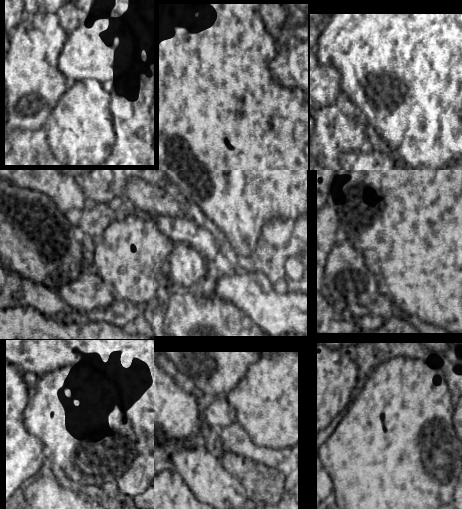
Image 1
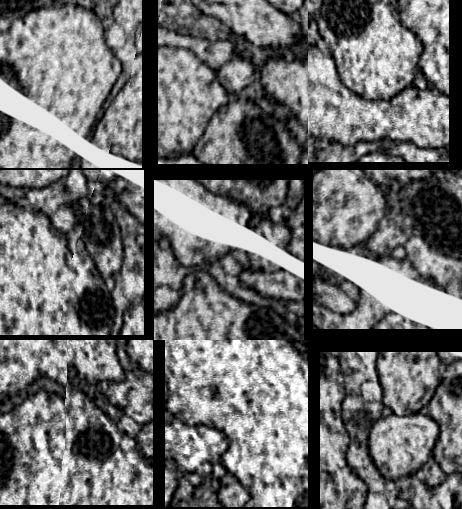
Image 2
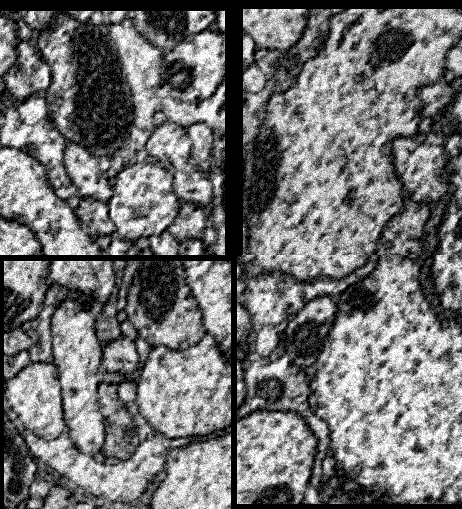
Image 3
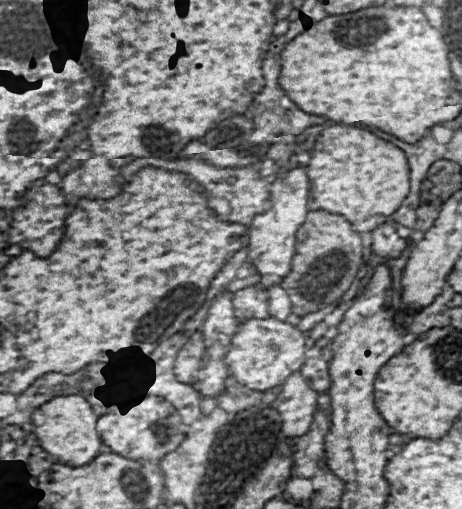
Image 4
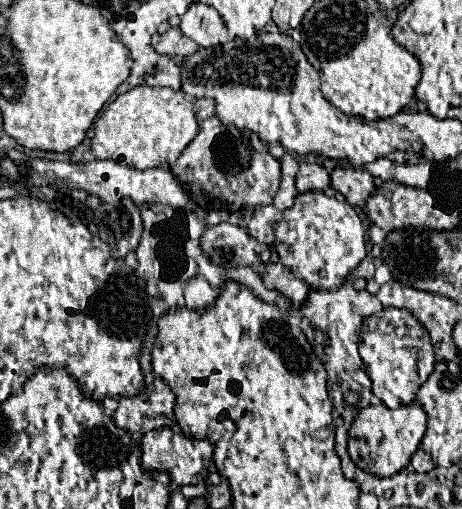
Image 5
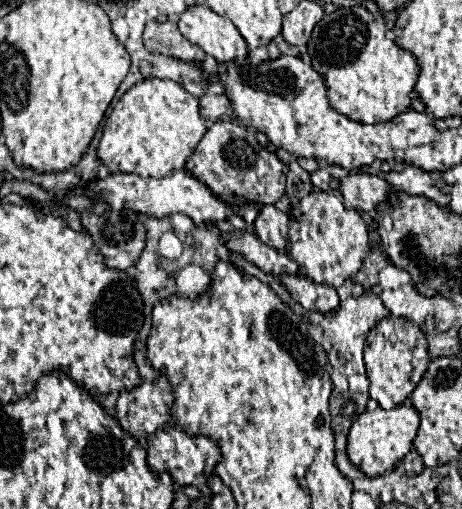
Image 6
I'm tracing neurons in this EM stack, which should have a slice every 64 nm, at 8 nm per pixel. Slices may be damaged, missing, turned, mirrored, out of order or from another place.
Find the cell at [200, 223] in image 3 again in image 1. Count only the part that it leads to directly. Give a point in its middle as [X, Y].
[188, 265]

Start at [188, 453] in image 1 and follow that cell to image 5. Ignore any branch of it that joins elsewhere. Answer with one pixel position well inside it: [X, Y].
[201, 23]

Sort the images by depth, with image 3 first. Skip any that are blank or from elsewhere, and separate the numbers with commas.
3, 4, 2, 1, 6, 5

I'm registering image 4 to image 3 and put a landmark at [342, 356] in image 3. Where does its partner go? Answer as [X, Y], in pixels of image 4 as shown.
[204, 106]

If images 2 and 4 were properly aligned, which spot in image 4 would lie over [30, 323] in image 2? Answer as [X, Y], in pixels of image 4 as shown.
[155, 77]

